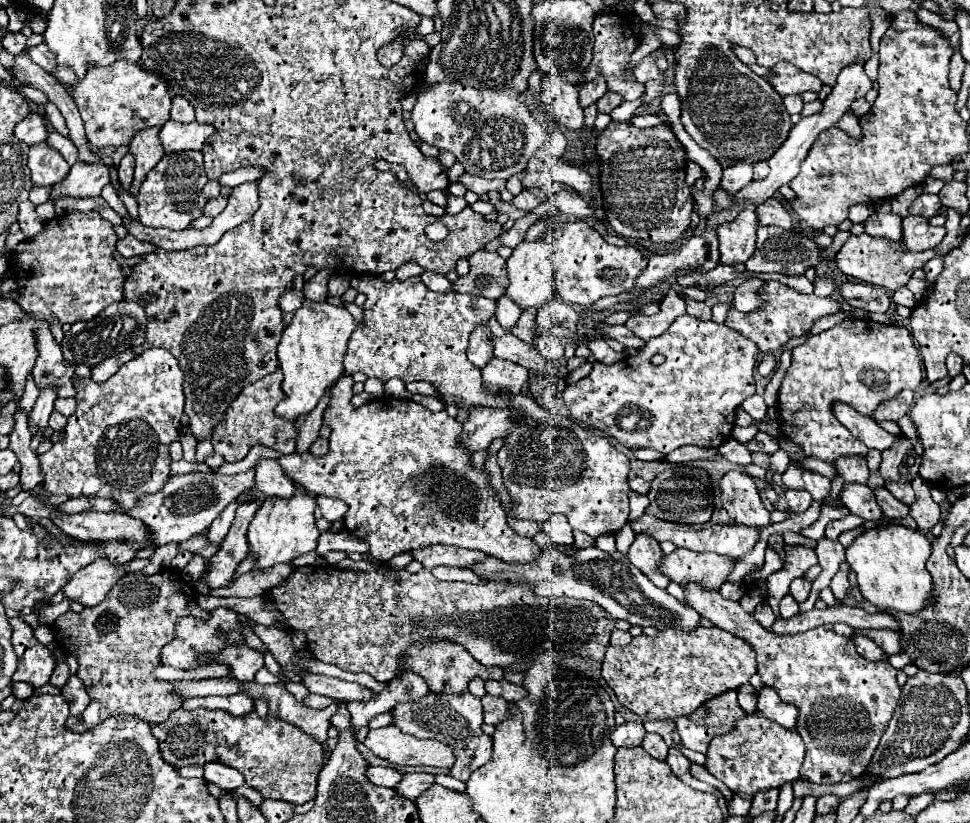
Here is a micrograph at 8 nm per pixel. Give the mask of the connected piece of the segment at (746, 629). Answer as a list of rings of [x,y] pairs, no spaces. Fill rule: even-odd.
[[[693,583],[693,585],[683,585],[683,591],[685,591],[685,597],[687,597],[689,605],[691,605],[699,615],[707,617],[715,627],[721,627],[721,629],[725,629],[725,631],[729,631],[729,633],[733,633],[733,635],[739,635],[743,641],[747,641],[747,643],[755,649],[755,653],[757,653],[757,673],[759,673],[759,677],[763,679],[763,683],[765,683],[767,687],[775,689],[783,701],[797,705],[797,709],[799,709],[799,715],[797,715],[797,731],[801,733],[801,737],[803,737],[803,741],[805,741],[805,747],[807,747],[807,755],[805,755],[805,761],[803,761],[803,767],[801,767],[801,777],[805,777],[805,779],[811,781],[811,783],[829,783],[829,785],[831,785],[831,783],[851,781],[851,779],[857,779],[859,775],[863,775],[863,773],[867,771],[869,763],[871,763],[871,755],[873,755],[873,751],[877,749],[877,743],[879,743],[879,739],[881,739],[881,735],[883,735],[883,731],[885,731],[885,727],[887,727],[887,723],[889,723],[889,719],[891,719],[891,715],[893,715],[893,711],[895,711],[895,705],[897,705],[897,701],[899,701],[901,689],[899,689],[897,679],[895,679],[897,671],[895,671],[887,661],[877,661],[877,663],[875,663],[875,661],[869,661],[869,659],[861,657],[861,655],[855,651],[855,645],[853,645],[851,637],[841,637],[841,635],[837,635],[837,633],[833,633],[833,631],[827,631],[825,627],[815,627],[815,629],[809,629],[809,631],[803,631],[803,633],[797,633],[797,635],[779,635],[779,633],[775,633],[775,631],[771,631],[771,629],[765,629],[753,615],[749,615],[747,611],[743,611],[743,607],[741,607],[739,603],[729,601],[729,599],[723,599],[723,597],[719,595],[719,591],[705,591],[705,589],[701,589],[699,585],[695,585],[695,583]]]

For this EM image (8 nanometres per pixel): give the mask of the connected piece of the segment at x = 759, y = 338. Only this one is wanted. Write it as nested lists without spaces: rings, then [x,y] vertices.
[[[765,281],[763,287],[757,291],[759,299],[763,301],[763,307],[751,313],[741,313],[741,311],[729,311],[725,325],[739,331],[743,337],[751,339],[761,353],[771,353],[781,349],[787,341],[799,339],[811,331],[817,319],[835,315],[841,311],[841,303],[833,297],[819,297],[815,293],[805,295],[795,291],[789,285],[783,285],[779,281]]]

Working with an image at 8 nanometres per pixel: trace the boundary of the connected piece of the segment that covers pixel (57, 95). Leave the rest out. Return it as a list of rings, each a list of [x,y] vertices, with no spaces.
[[[25,51],[15,55],[15,63],[13,63],[11,71],[13,71],[13,77],[19,79],[23,85],[31,85],[31,87],[43,91],[47,95],[47,99],[57,105],[57,109],[61,111],[61,115],[67,121],[69,139],[73,141],[73,145],[79,151],[79,161],[83,161],[83,163],[103,163],[103,157],[97,155],[89,147],[87,137],[85,137],[85,127],[83,127],[81,115],[77,111],[77,105],[69,97],[69,93],[59,85],[59,81],[53,79],[53,75],[49,75],[43,67],[33,63]]]

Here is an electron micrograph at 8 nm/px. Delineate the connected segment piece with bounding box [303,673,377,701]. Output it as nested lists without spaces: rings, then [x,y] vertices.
[[[313,673],[305,675],[303,683],[311,693],[333,697],[339,701],[367,701],[377,695],[375,691],[369,691],[367,687],[361,687],[357,683],[347,683],[347,681],[339,681],[325,675],[313,675]]]

